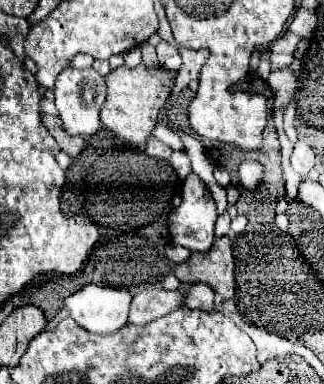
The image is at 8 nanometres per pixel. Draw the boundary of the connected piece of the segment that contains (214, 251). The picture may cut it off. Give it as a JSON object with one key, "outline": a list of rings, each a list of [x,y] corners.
{"outline":[[[222,236],[202,254],[192,252],[190,258],[176,266],[176,278],[184,284],[208,284],[222,298],[234,296],[234,256],[228,236]]]}

